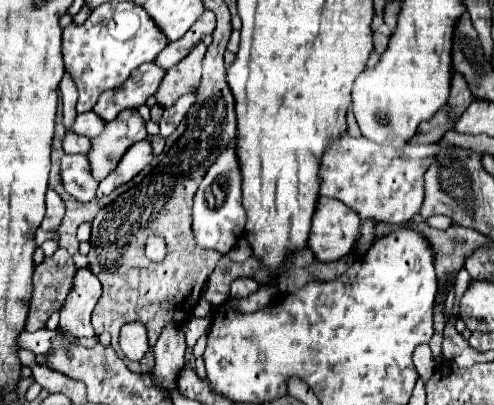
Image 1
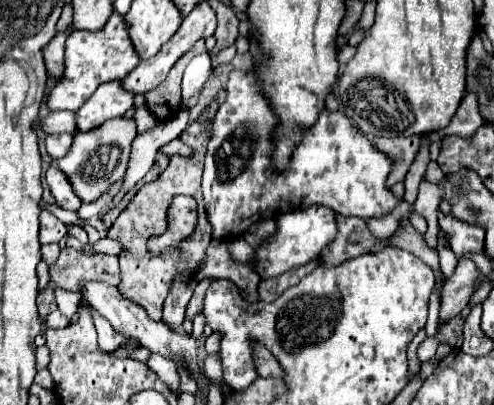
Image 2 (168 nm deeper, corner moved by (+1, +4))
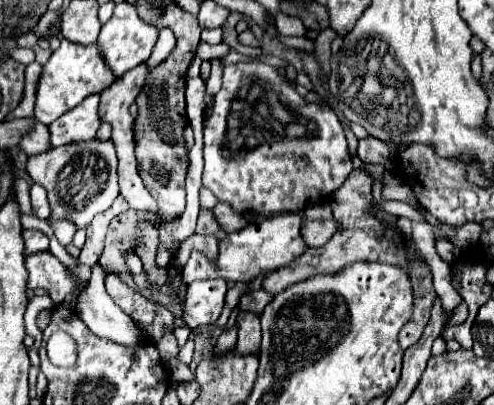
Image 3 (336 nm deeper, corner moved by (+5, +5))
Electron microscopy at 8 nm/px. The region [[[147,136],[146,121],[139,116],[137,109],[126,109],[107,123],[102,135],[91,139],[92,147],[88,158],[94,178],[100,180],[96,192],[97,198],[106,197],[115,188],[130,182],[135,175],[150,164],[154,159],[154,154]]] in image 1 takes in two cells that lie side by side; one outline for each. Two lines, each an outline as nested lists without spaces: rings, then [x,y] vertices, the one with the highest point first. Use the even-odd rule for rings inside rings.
[[[126,109],[119,112],[114,120],[110,120],[107,123],[107,127],[103,130],[102,135],[91,139],[92,147],[88,153],[88,158],[94,178],[100,181],[106,178],[115,168],[123,154],[127,152],[127,149],[131,145],[136,144],[136,142],[147,139],[147,136],[146,121],[139,116],[137,109]]]
[[[145,139],[136,144],[131,145],[125,154],[119,159],[115,168],[100,181],[96,197],[106,197],[112,191],[122,186],[142,172],[147,167],[151,160],[154,159],[154,154],[150,142]]]

